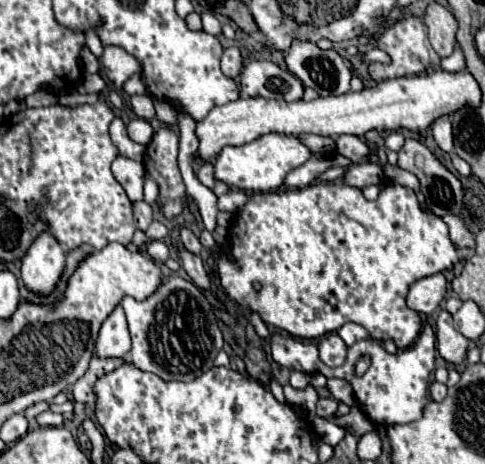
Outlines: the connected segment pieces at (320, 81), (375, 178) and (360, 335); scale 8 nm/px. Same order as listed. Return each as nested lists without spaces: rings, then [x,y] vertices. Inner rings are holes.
[[[295,42],[291,50],[285,52],[287,68],[309,88],[317,88],[317,92],[327,88],[341,88],[341,92],[347,92],[351,88],[351,70],[347,68],[345,60],[335,50],[319,50],[311,42]]]
[[[355,164],[347,170],[345,174],[345,184],[355,186],[355,188],[365,188],[369,184],[381,184],[383,182],[383,170],[377,164]]]
[[[347,322],[345,326],[339,328],[339,336],[343,338],[343,342],[347,346],[355,344],[357,340],[363,340],[363,338],[369,338],[369,332],[361,326],[361,324],[355,324],[355,322]]]

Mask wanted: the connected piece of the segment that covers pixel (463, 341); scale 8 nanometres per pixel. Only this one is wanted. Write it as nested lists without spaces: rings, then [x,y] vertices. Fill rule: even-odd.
[[[447,310],[437,316],[437,350],[451,364],[463,364],[467,358],[469,340],[453,328],[453,318]]]

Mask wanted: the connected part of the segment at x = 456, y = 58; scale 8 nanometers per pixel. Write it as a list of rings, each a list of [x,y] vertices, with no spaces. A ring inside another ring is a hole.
[[[457,46],[457,48],[455,48],[455,52],[453,52],[449,58],[443,58],[441,68],[443,68],[443,70],[451,70],[451,72],[455,72],[455,70],[463,70],[463,68],[465,68],[463,48],[461,48],[461,46]]]

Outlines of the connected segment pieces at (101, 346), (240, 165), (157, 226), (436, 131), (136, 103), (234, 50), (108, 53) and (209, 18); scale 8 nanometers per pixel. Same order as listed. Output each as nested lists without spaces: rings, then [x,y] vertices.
[[[117,306],[107,320],[103,322],[97,342],[95,342],[95,354],[99,358],[123,358],[131,350],[132,340],[127,330],[125,312],[121,306]]]
[[[265,134],[243,146],[225,146],[221,150],[221,156],[217,156],[215,160],[215,178],[231,188],[239,188],[245,192],[271,192],[283,186],[285,176],[305,164],[309,156],[309,148],[303,146],[295,136]]]
[[[153,220],[153,222],[151,222],[151,226],[147,228],[147,232],[145,232],[145,234],[149,236],[149,240],[163,240],[163,238],[169,234],[169,230],[167,230],[167,226],[165,226],[163,222]]]
[[[439,118],[439,122],[435,122],[433,126],[433,136],[437,146],[443,152],[451,152],[453,150],[453,132],[451,132],[451,122],[449,118]]]
[[[131,96],[131,106],[139,118],[151,120],[155,116],[155,106],[149,96]]]
[[[231,46],[231,48],[225,48],[225,54],[221,58],[221,70],[227,78],[235,78],[241,74],[243,70],[243,56],[241,56],[241,50],[237,46]]]
[[[105,46],[101,64],[107,78],[113,82],[115,90],[123,90],[123,84],[139,72],[139,62],[135,62],[135,58],[119,46]]]
[[[201,14],[203,18],[203,30],[211,36],[221,36],[221,24],[213,14]]]

